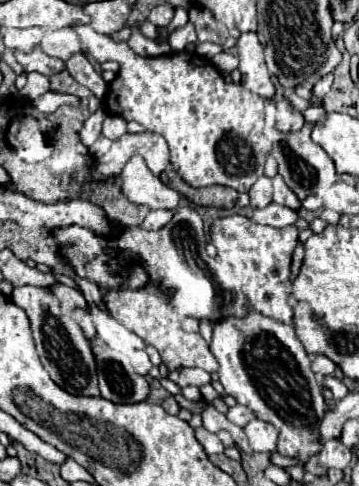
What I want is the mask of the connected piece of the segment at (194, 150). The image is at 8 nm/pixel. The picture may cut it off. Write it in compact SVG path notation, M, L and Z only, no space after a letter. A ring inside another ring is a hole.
M77 26L79 38L83 46L95 60L109 60L109 46L119 50L119 72L115 80L109 82L109 92L103 100L109 114L117 114L127 122L135 120L145 130L161 134L171 150L171 166L173 170L189 184L189 186L211 186L221 184L229 186L237 192L247 192L253 182L263 176L265 160L271 152L271 142L263 136L263 98L245 90L241 84L225 82L223 74L207 60L195 56L193 52L173 52L167 56L145 58L127 48L127 42L115 42L111 36L97 34L91 26Z

